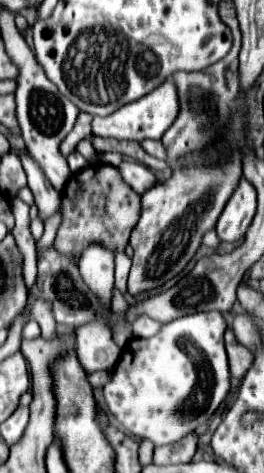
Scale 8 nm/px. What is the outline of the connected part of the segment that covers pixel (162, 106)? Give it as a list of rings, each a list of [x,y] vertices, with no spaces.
[[[172,78],[164,80],[158,88],[148,92],[136,102],[130,102],[122,106],[116,114],[110,114],[106,118],[94,118],[92,120],[92,134],[102,136],[102,138],[116,138],[116,140],[132,140],[132,142],[142,142],[146,138],[160,140],[160,136],[170,128],[172,120],[176,120],[178,112],[178,100],[176,100],[176,86],[172,84]]]

